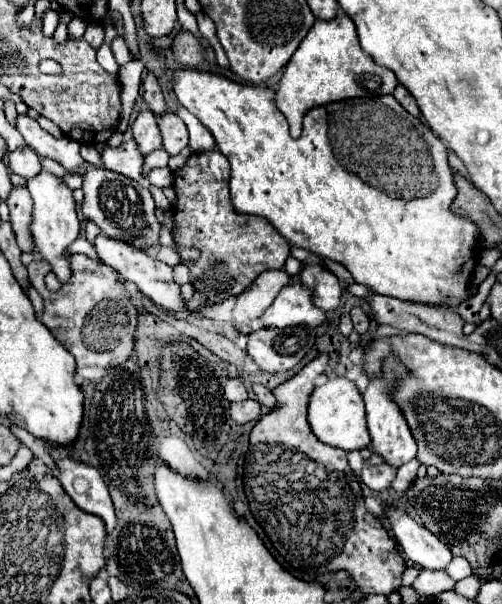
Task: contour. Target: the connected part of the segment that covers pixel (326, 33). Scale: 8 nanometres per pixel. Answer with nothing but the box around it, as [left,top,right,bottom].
[277,16,397,138]

